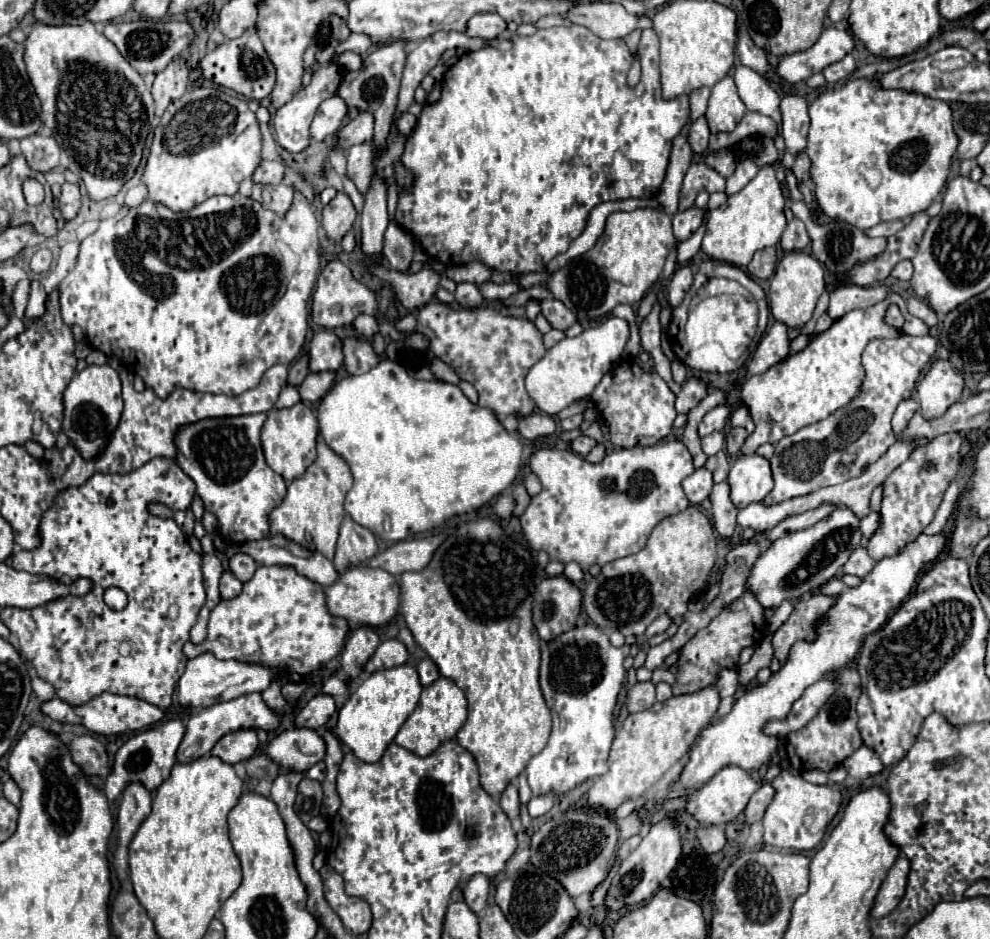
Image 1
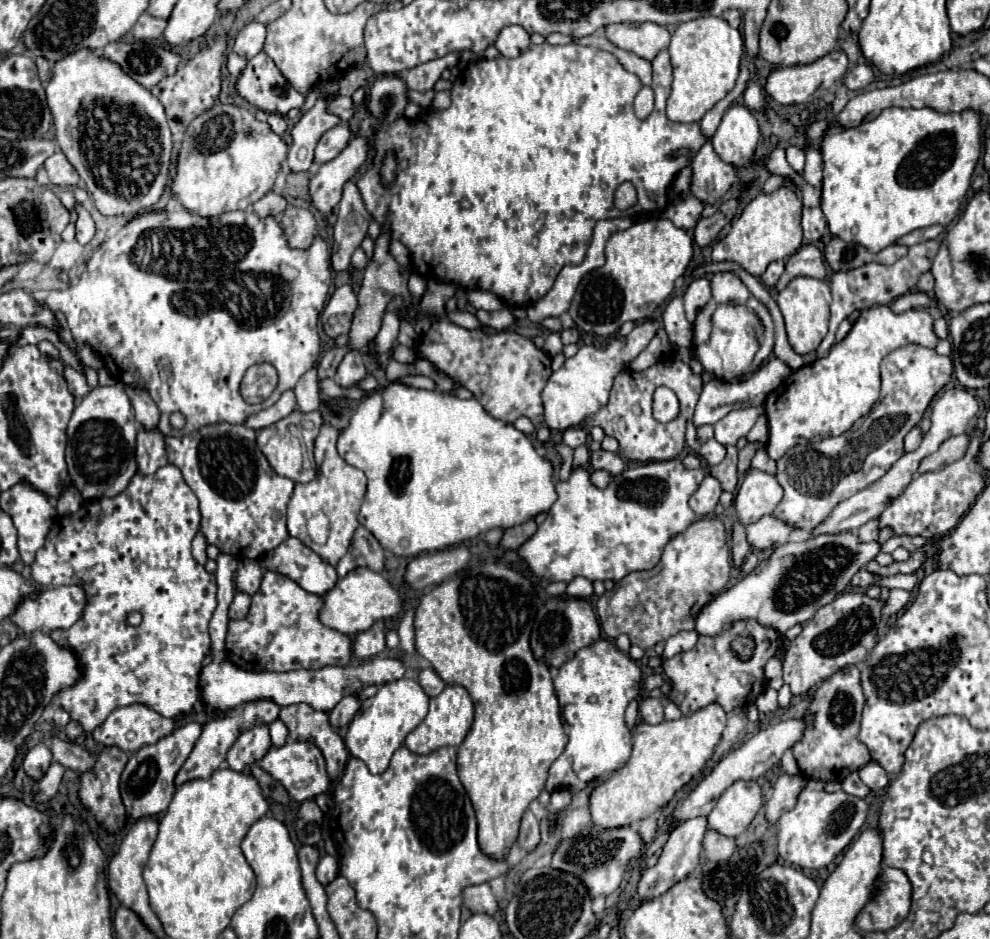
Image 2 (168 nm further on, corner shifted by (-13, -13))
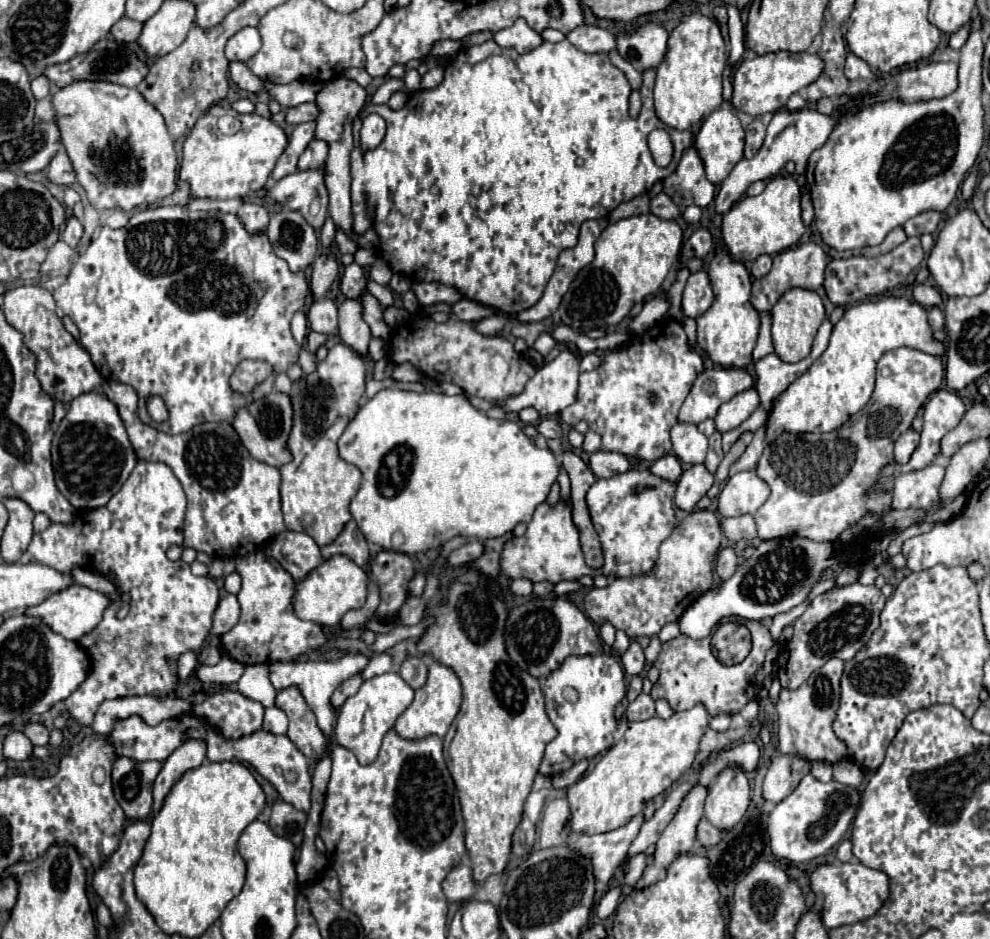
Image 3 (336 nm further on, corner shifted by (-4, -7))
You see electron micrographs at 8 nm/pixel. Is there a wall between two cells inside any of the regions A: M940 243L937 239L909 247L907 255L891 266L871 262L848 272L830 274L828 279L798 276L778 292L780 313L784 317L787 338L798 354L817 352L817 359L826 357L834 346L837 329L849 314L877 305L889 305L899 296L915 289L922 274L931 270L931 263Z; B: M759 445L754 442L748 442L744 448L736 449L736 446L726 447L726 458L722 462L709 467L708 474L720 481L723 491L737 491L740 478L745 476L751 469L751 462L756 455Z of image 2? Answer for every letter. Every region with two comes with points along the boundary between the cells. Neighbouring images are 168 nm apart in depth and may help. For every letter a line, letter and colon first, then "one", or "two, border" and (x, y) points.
A: two, border (828, 279), (831, 293), (828, 328), (825, 336), (817, 345), (816, 350)
B: two, border (738, 450), (736, 469), (740, 477)

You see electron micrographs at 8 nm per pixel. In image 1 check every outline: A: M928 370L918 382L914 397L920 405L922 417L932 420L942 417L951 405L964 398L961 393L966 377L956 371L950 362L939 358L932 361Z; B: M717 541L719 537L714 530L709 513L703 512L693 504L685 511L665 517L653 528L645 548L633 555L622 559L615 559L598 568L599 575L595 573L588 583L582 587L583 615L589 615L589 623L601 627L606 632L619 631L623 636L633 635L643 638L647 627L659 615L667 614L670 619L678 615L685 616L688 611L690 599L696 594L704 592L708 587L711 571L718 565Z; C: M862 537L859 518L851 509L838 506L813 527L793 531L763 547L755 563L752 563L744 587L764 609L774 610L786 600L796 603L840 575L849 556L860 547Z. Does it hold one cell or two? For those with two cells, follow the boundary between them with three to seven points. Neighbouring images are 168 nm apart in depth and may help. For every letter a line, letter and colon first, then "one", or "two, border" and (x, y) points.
A: one
B: one
C: one

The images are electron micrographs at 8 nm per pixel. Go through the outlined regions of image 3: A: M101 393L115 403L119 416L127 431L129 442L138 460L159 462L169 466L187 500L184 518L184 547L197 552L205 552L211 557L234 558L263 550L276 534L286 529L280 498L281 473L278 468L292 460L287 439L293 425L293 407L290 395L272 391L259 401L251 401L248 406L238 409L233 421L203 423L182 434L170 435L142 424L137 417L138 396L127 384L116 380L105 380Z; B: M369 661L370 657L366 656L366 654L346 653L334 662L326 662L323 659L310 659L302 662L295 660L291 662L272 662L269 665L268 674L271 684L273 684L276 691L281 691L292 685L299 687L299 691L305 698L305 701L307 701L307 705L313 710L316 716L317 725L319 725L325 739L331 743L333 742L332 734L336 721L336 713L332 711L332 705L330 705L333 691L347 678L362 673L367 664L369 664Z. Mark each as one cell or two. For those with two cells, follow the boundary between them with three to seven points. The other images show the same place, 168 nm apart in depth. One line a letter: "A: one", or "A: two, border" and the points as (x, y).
A: two, border (230, 422), (230, 425), (247, 451), (256, 459), (273, 465), (277, 469)
B: one

